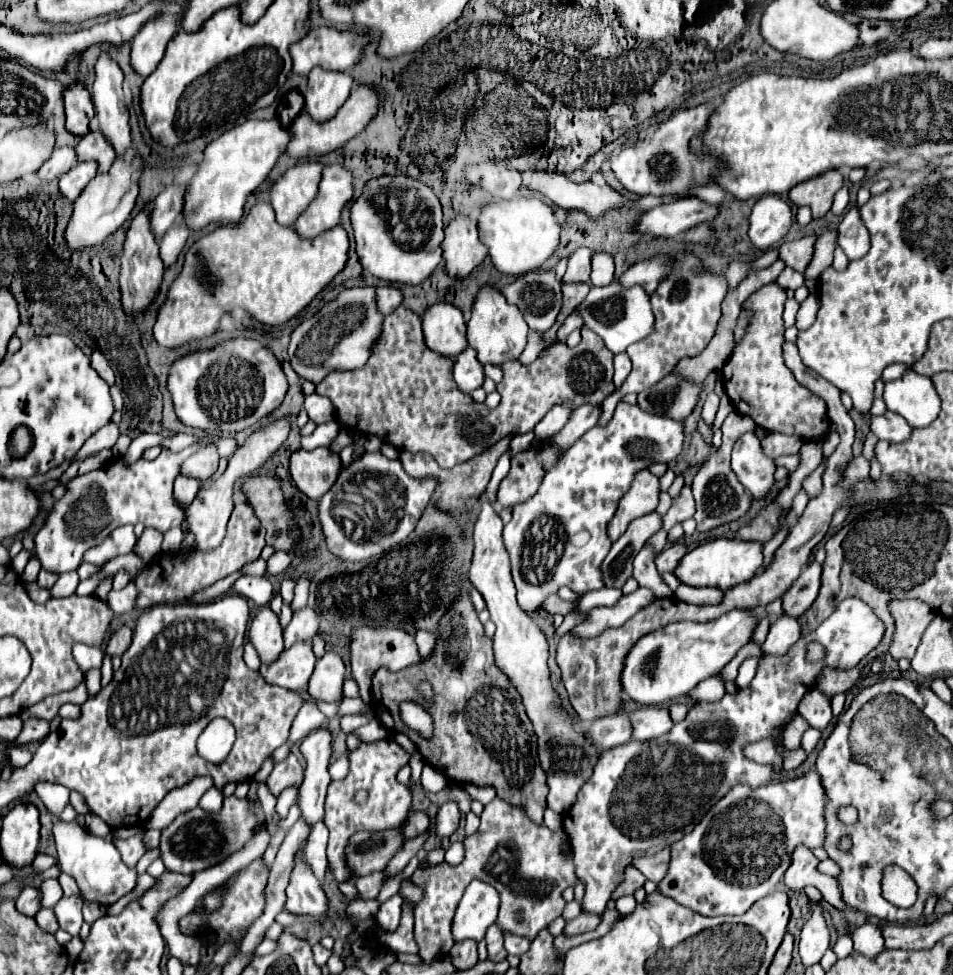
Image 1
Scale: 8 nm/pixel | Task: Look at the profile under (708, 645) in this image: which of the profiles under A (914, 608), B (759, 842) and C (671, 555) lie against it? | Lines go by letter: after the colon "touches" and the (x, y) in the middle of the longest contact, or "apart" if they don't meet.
A: apart
B: apart
C: apart

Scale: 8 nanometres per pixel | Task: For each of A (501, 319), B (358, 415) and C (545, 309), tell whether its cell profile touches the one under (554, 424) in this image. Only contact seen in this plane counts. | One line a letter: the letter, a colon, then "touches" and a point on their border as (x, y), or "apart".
A: apart
B: touches (548, 411)
C: apart

